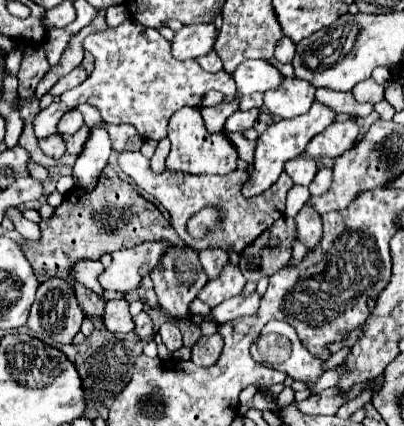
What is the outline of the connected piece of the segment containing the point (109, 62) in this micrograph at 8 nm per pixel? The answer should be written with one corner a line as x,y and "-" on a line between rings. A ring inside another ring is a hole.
126,18
120,26
96,32
84,40
84,48
94,54
96,66
92,76
60,96
60,102
52,102
34,120
36,138
48,138
56,134
56,126
64,112
78,104
96,106
102,120
108,124
132,124
144,140
166,138
166,126
170,116
182,106
200,108
202,98
210,90
220,90
226,96
236,94
230,74
208,74
196,60
174,60
170,56
170,42
160,36
156,28
146,28
134,18

